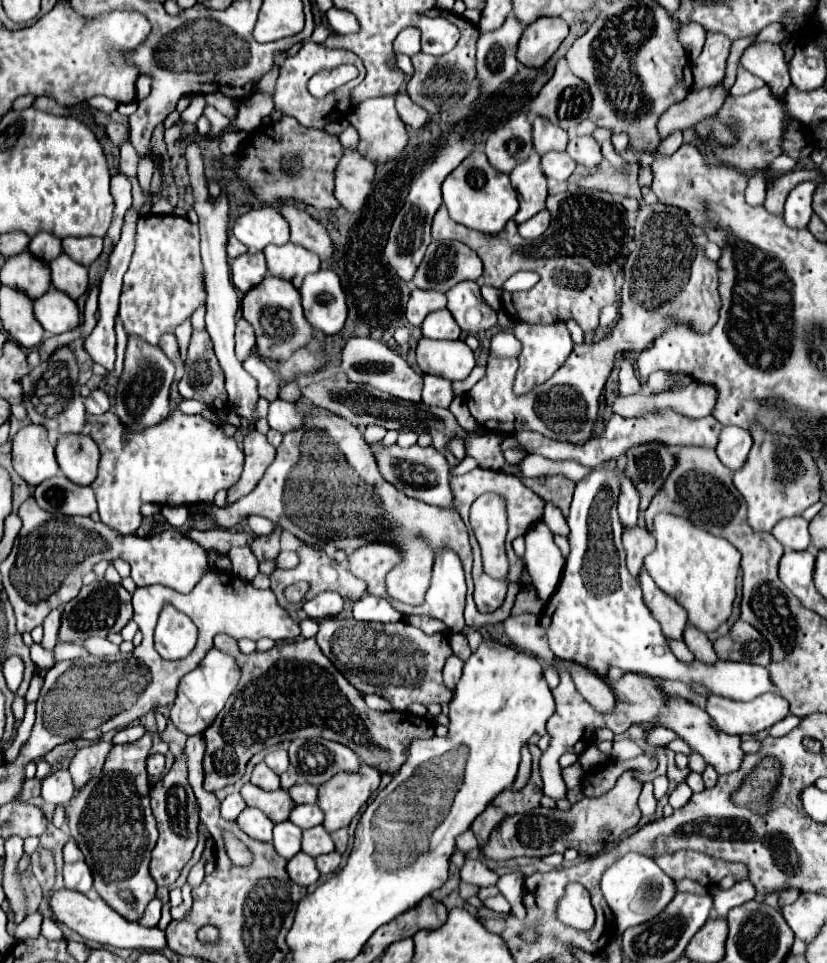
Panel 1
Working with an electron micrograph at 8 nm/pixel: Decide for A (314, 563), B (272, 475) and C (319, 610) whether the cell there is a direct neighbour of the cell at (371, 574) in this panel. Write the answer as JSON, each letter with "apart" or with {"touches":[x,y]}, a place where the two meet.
{"A":{"touches":[357,577]},"B":{"touches":[392,567]},"C":"apart"}

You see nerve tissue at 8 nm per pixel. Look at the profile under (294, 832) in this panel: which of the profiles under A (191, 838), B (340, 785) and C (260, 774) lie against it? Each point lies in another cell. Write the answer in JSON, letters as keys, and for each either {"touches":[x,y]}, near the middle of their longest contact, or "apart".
{"A":"apart","B":"apart","C":"apart"}

